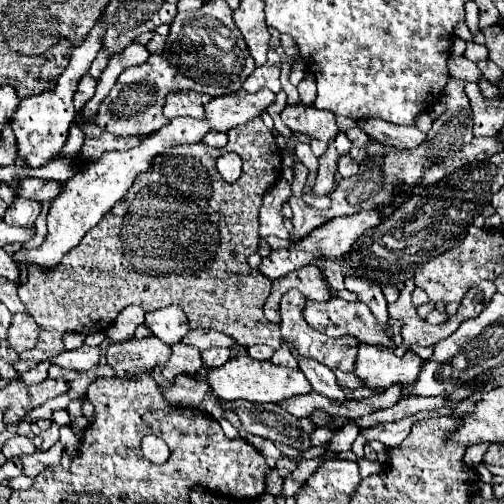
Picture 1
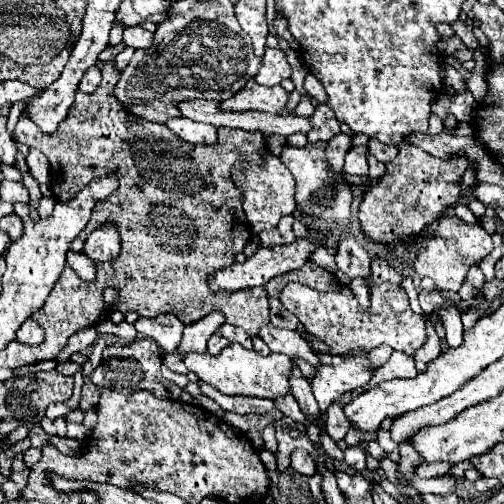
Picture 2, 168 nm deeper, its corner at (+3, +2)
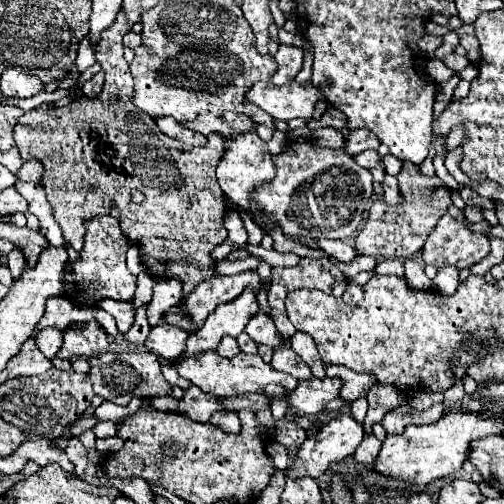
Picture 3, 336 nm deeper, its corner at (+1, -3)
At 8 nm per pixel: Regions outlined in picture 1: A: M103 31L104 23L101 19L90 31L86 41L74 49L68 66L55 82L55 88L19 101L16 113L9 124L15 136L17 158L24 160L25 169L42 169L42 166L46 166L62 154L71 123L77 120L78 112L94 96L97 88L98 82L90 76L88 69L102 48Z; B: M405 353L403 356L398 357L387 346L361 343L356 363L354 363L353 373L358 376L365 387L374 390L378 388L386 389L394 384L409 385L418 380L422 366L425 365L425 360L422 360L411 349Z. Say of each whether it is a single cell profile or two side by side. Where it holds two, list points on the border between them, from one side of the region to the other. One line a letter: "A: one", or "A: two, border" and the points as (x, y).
A: two, border (87, 73), (77, 82), (72, 96), (72, 105), (78, 111)
B: one

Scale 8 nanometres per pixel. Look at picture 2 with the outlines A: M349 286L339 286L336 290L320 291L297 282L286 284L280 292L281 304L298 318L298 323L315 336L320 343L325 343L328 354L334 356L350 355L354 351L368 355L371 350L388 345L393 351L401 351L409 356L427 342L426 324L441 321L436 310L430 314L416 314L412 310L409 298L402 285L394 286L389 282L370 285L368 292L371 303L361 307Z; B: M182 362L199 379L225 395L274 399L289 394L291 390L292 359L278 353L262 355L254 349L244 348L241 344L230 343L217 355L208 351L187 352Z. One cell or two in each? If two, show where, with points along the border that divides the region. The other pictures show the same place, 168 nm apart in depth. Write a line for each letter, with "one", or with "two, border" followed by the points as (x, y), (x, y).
A: one
B: one

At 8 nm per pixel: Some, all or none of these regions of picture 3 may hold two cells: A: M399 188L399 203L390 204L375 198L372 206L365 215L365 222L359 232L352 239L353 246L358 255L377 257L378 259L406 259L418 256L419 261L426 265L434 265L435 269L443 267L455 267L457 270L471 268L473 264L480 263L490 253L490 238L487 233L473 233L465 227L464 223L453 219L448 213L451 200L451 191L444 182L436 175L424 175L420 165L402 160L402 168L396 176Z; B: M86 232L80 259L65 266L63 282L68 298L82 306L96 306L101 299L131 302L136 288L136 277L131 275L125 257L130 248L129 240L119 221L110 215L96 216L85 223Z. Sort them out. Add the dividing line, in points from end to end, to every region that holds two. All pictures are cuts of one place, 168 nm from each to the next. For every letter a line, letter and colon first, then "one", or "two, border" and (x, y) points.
A: two, border (446, 214), (443, 214), (438, 219), (428, 233), (418, 256)
B: one

